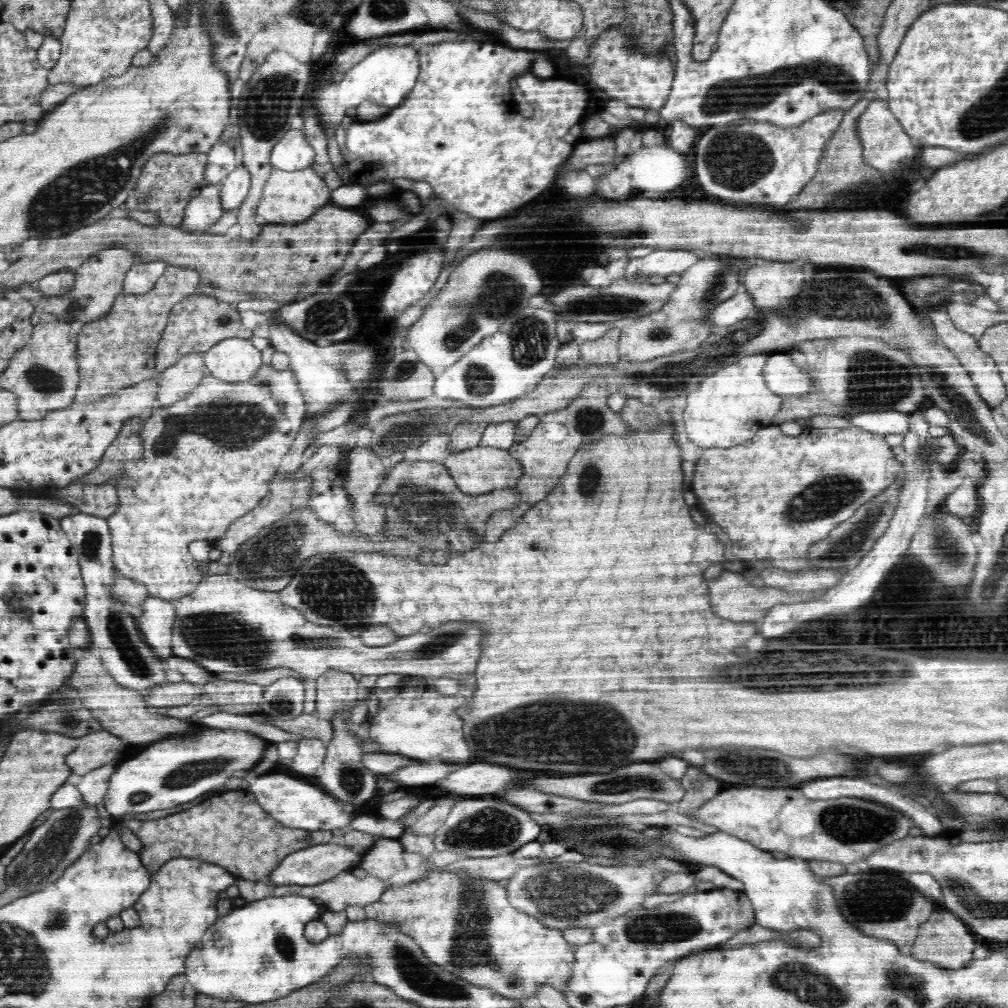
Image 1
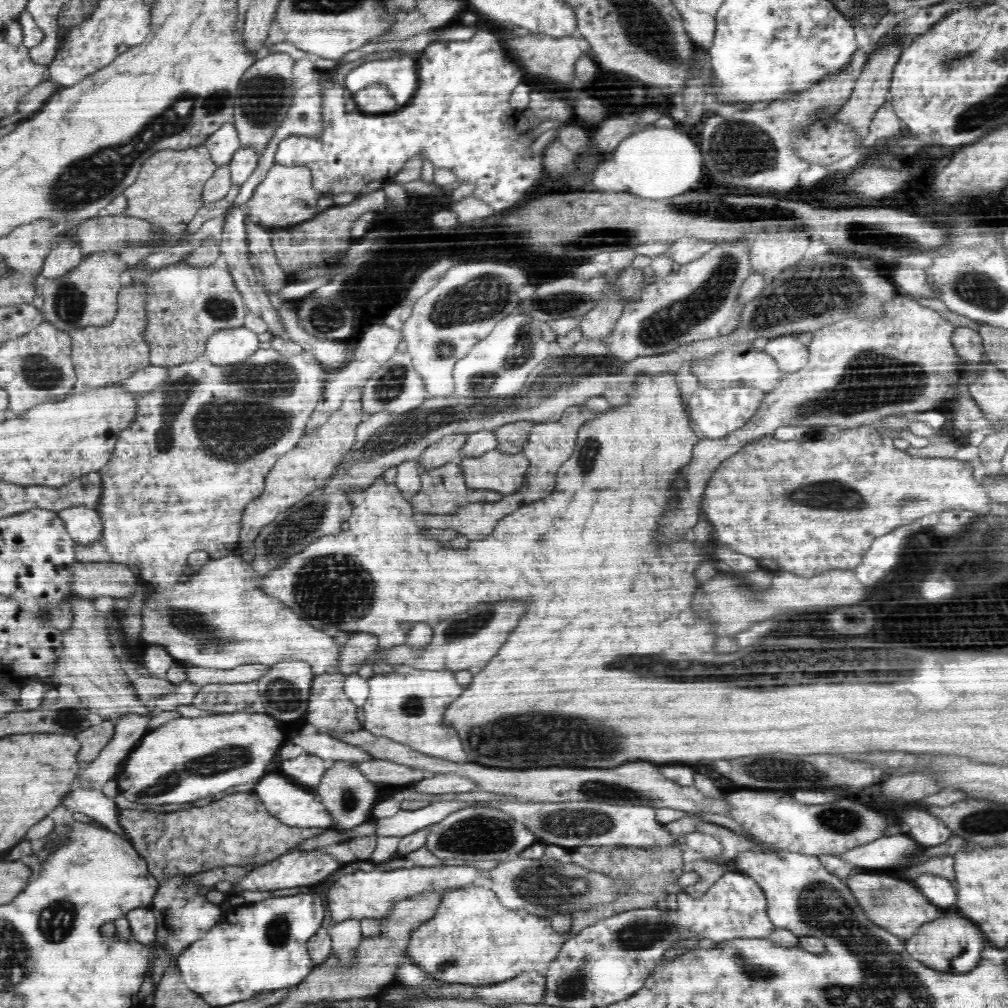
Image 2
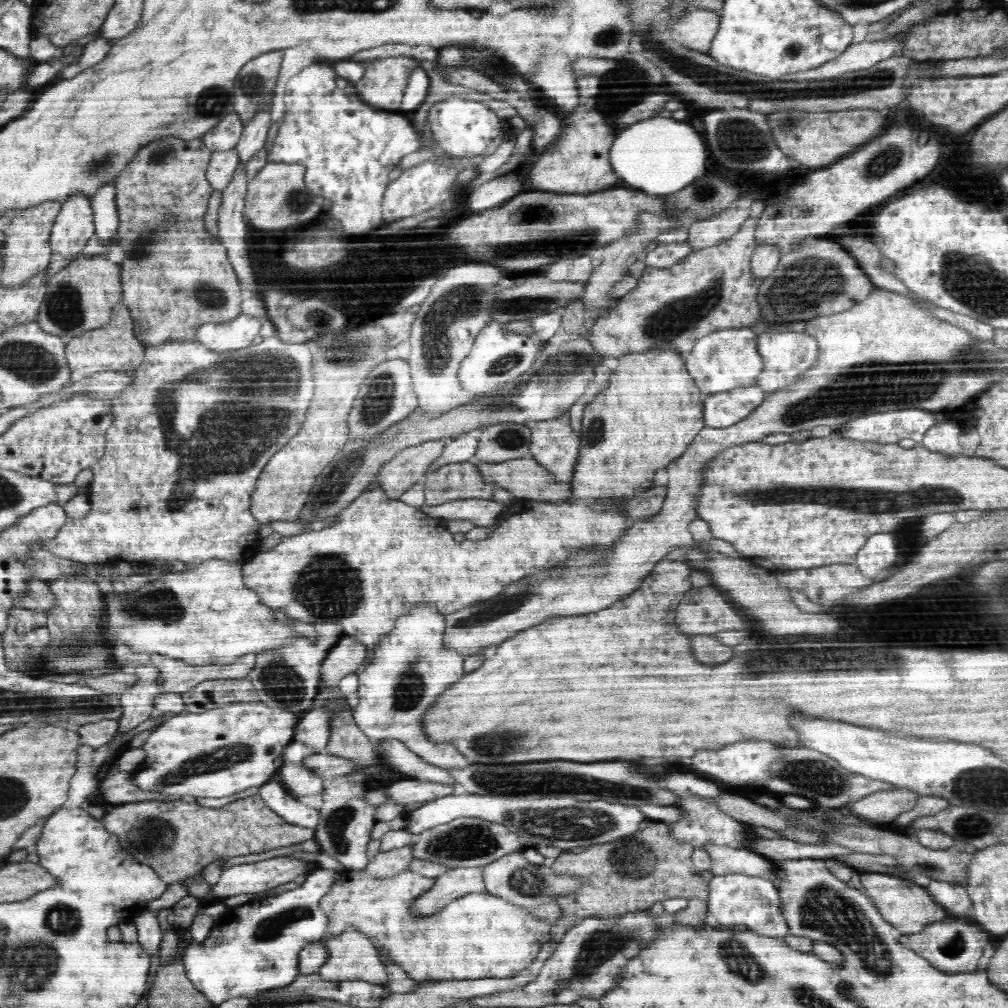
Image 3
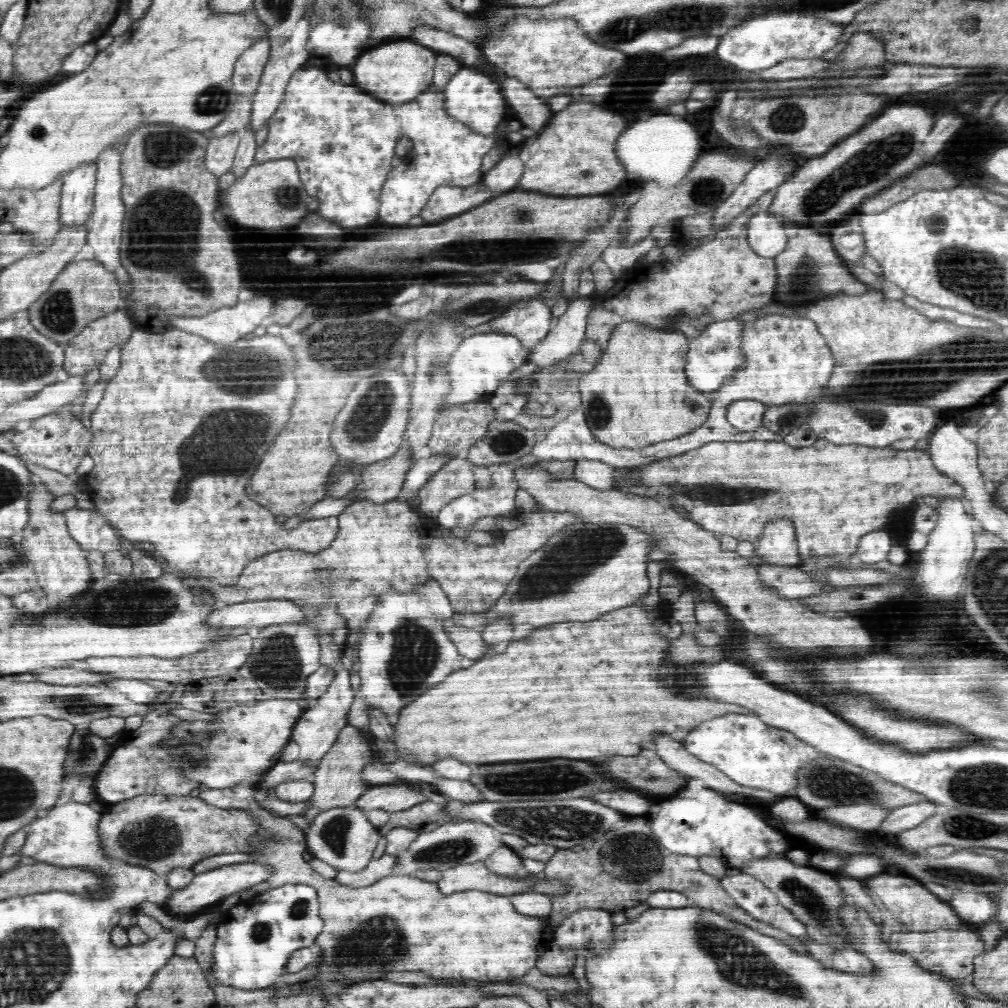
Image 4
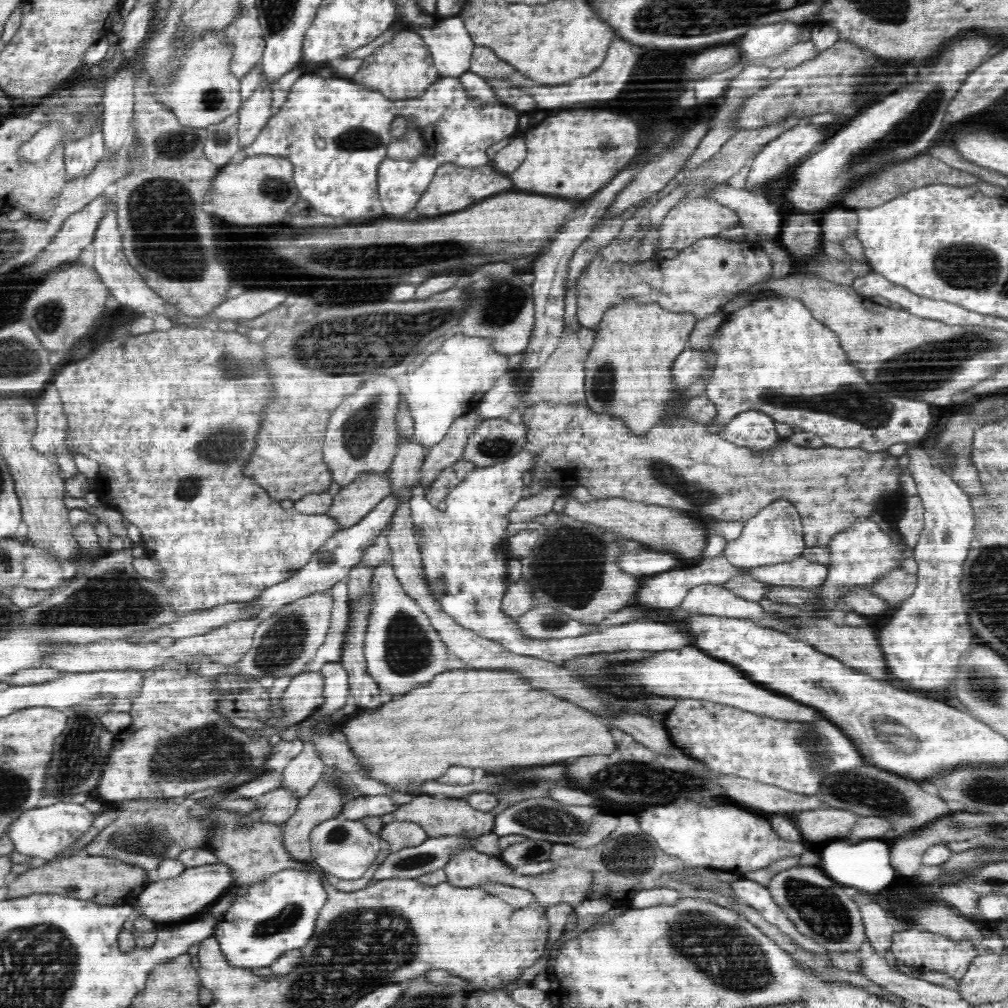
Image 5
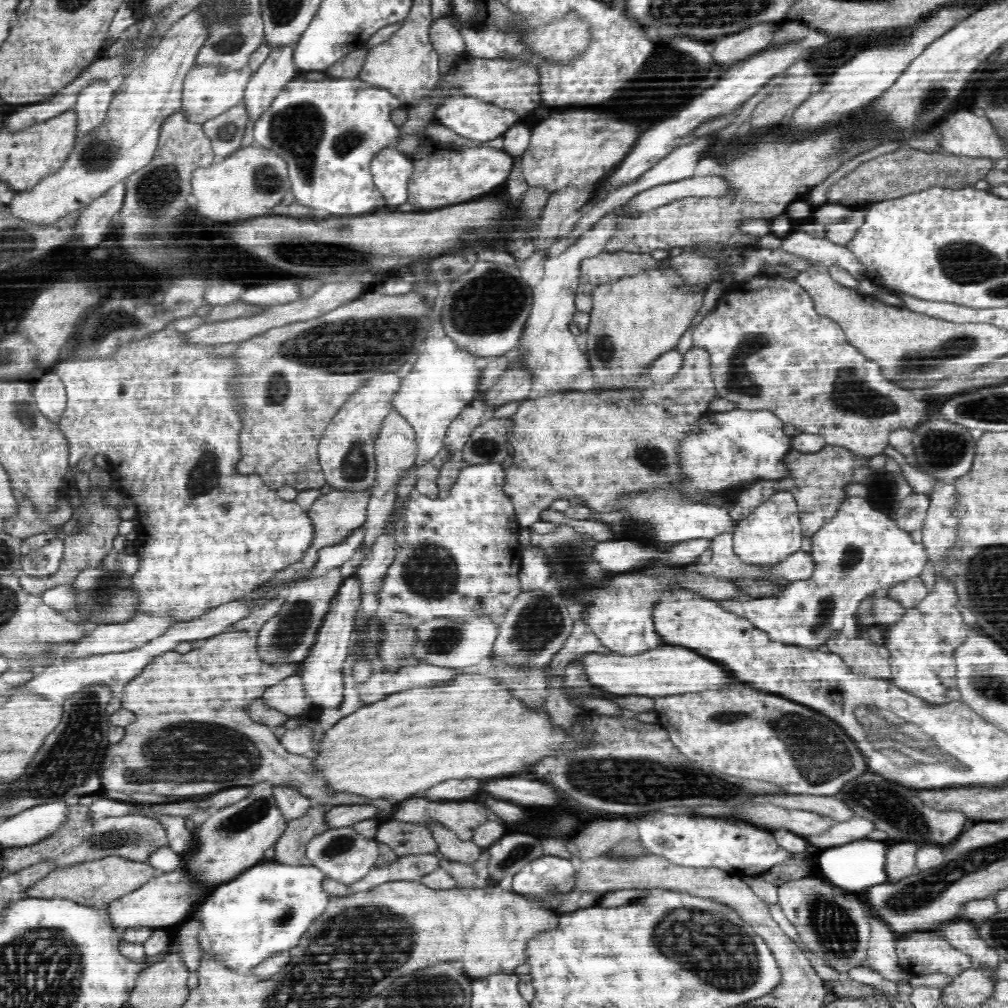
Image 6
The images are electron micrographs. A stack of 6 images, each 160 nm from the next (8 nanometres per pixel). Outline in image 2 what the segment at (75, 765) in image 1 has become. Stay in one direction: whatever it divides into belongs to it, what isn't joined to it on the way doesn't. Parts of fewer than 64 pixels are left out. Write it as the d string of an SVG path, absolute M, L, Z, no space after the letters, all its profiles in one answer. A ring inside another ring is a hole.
M103 721L98 726L76 734L74 738L80 745L77 761L91 763L100 752L112 741L115 734L115 724L112 721Z

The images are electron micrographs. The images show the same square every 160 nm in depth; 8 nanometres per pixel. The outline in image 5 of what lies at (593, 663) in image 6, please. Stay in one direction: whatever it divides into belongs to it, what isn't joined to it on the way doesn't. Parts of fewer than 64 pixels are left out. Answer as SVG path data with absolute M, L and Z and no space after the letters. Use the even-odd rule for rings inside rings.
M692 645L680 650L666 649L666 652L658 652L648 660L628 662L624 666L624 676L628 682L636 686L644 686L644 690L650 690L662 696L710 700L716 704L727 704L742 711L757 713L759 716L774 716L776 720L802 720L802 723L826 720L814 708L802 706L802 703L788 700L774 692L766 692L767 689L744 678L744 674L732 668L730 664L718 662L711 656L706 656L704 652L700 652L700 649L692 648Z

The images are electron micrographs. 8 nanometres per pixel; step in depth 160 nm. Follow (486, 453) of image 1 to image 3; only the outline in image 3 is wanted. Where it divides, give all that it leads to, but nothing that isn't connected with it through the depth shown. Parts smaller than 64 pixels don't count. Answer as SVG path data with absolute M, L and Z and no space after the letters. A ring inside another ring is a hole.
M532 456L520 457L504 462L476 462L478 472L488 481L512 492L516 499L530 499L540 503L562 503L573 499L572 484L569 481L557 481L552 472L538 464Z

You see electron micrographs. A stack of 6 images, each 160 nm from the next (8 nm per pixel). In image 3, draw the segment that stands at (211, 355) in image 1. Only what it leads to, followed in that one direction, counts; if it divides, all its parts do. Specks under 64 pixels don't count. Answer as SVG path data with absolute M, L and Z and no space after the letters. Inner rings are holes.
M241 313L228 322L206 322L196 330L196 338L214 352L245 349L260 334L262 320Z

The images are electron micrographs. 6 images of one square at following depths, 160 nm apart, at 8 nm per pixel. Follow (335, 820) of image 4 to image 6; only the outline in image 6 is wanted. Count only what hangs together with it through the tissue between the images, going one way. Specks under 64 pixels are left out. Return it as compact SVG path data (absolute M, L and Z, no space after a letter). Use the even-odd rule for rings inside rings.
M353 826L334 828L314 835L307 846L306 857L310 863L318 867L327 878L338 880L344 884L352 884L362 880L366 873L376 867L379 856L378 844L375 839L360 835Z

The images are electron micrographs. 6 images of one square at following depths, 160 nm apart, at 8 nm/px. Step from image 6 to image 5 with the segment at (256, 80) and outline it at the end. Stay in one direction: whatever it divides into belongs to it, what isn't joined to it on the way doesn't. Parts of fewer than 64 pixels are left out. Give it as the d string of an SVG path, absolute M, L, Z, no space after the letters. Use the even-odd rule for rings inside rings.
M262 81L262 84L250 94L250 98L241 102L237 127L239 128L239 146L242 148L246 149L254 142L258 132L266 126L268 119L272 116L271 86L272 84L265 84L265 81Z

